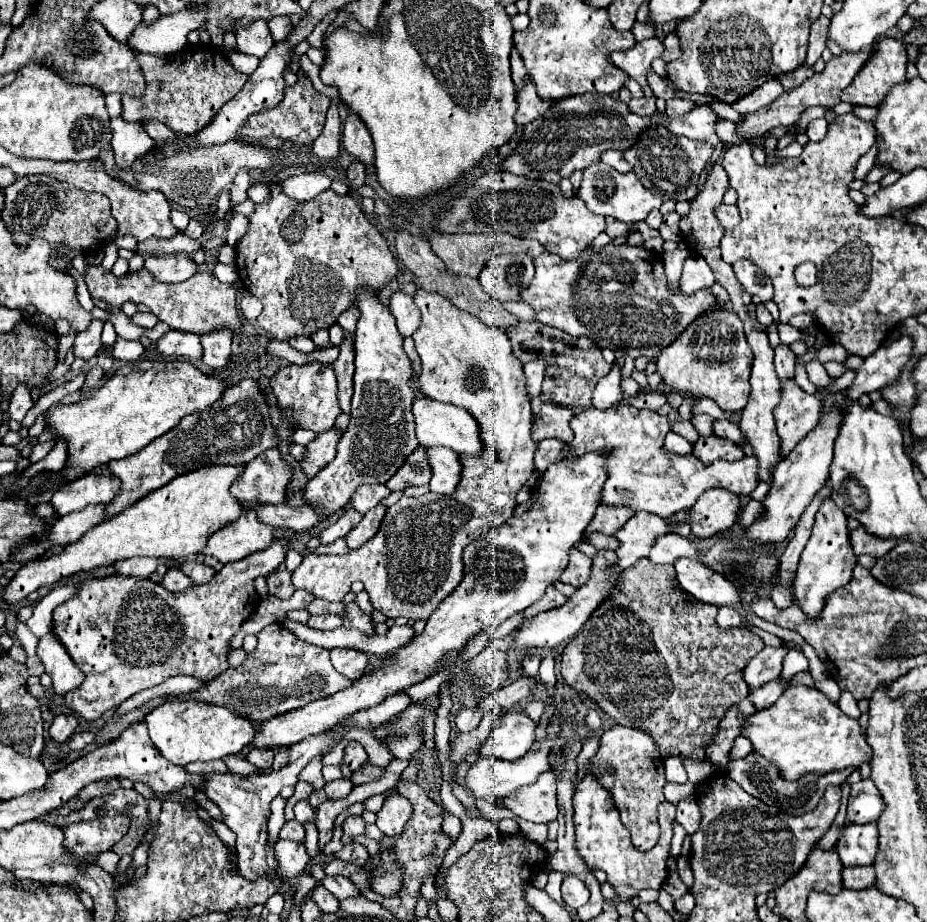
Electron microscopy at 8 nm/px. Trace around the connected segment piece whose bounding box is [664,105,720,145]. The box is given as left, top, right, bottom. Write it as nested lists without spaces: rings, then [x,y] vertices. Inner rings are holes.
[[[698,105],[694,107],[690,113],[686,115],[678,115],[678,117],[668,117],[664,127],[672,133],[672,135],[684,135],[688,139],[710,139],[710,143],[720,143],[714,127],[716,127],[718,117],[712,113],[710,107],[706,105]]]

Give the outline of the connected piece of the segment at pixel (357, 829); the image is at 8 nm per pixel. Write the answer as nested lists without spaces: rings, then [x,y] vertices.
[[[350,815],[350,817],[346,817],[346,821],[342,823],[342,829],[344,829],[344,833],[346,835],[350,835],[350,837],[356,837],[356,835],[362,835],[364,833],[364,819],[360,817],[360,815]]]

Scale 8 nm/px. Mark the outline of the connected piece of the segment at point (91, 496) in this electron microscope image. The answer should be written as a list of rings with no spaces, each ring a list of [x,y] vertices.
[[[88,473],[82,479],[62,485],[50,499],[58,517],[80,511],[90,503],[108,503],[118,495],[118,477],[112,473]]]

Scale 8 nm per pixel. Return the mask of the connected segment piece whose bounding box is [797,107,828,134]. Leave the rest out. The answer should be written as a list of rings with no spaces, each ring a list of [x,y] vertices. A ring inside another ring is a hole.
[[[811,107],[806,109],[804,113],[802,113],[802,117],[800,117],[800,121],[798,121],[797,134],[804,133],[806,125],[812,120],[823,118],[826,111],[828,111],[828,109],[824,109],[824,107]]]

